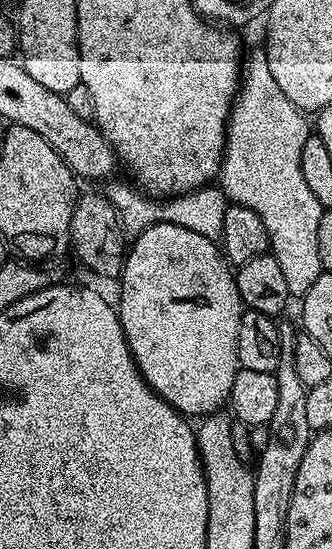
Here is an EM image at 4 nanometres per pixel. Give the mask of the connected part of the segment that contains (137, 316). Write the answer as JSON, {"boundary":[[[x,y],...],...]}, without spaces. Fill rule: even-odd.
{"boundary":[[[156,223],[128,244],[119,285],[121,296],[115,299],[117,316],[147,386],[186,417],[220,412],[229,402],[229,390],[239,370],[237,326],[243,310],[234,268],[220,246],[180,225]]]}

